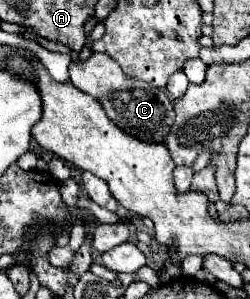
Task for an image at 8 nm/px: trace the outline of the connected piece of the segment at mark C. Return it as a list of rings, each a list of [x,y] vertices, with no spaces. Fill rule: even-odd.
[[[92,53],[86,61],[70,63],[70,81],[76,89],[92,95],[120,129],[142,141],[164,141],[174,123],[174,107],[168,93],[150,87],[146,81],[126,77],[120,65],[106,53]]]

